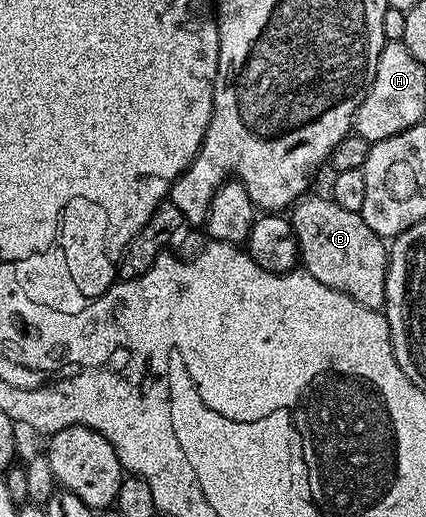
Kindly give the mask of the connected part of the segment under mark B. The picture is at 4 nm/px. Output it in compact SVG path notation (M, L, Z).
M330 196L310 197L299 198L288 214L290 229L293 230L294 238L298 242L301 265L312 276L316 276L320 284L328 284L328 288L352 296L352 300L364 304L364 308L382 310L386 305L386 269L390 259L387 243L380 236L376 236L376 232L372 232L368 224L364 224L361 213L348 212L348 208L340 208L340 204L336 204Z

